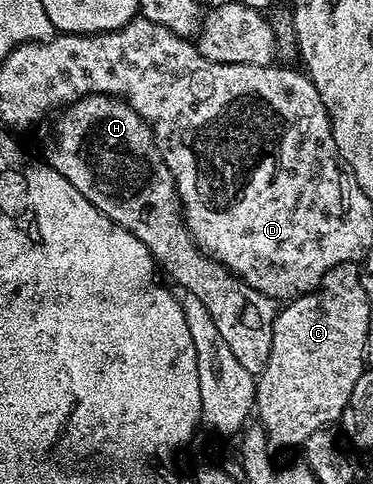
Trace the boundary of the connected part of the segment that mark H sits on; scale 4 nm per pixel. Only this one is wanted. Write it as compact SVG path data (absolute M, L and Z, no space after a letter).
M88 95L79 101L61 108L52 116L53 128L42 145L40 154L44 162L50 163L99 213L103 213L111 221L115 221L123 229L127 229L153 254L154 264L161 267L178 283L181 291L190 291L207 305L207 313L211 313L211 321L215 321L215 329L227 341L231 353L255 377L261 374L261 370L269 363L271 353L271 341L273 340L273 323L277 320L279 310L278 300L272 299L270 295L259 293L251 285L247 285L242 279L238 279L233 272L228 271L223 264L209 258L197 242L189 234L183 216L179 210L177 198L177 183L173 180L173 174L165 163L165 156L160 147L157 146L157 139L153 136L153 128L137 110L119 99L115 95Z

